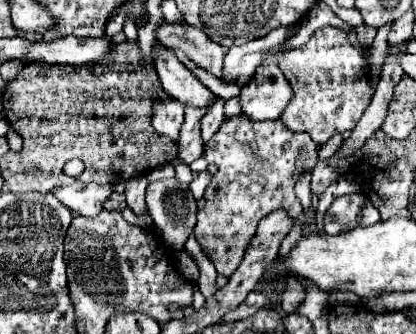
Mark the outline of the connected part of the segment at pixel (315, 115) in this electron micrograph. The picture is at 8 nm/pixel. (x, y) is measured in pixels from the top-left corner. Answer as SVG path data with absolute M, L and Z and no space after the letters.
M323 27L315 33L303 49L317 57L323 65L285 65L281 67L287 81L293 87L293 99L281 115L281 121L291 131L307 131L315 143L323 145L335 133L353 131L363 111L371 103L373 89L369 85L369 63L363 53L347 43L347 37L341 29Z

